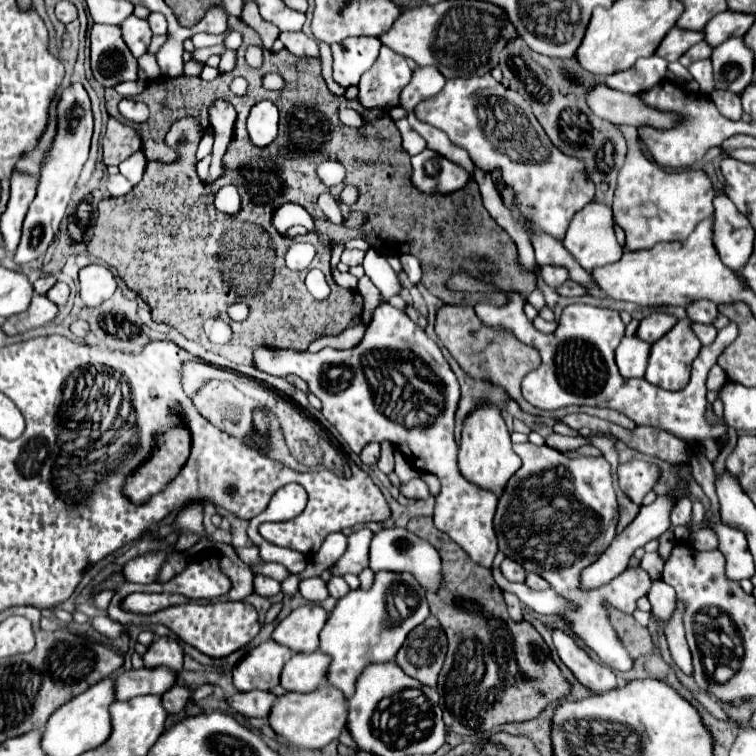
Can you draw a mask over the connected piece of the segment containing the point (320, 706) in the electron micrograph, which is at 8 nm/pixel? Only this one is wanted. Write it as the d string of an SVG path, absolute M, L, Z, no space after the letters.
M322 685L310 693L280 695L270 711L268 721L270 721L270 727L286 745L302 747L302 749L322 749L330 741L338 739L340 731L346 725L346 717L348 717L346 697L338 693L336 687Z

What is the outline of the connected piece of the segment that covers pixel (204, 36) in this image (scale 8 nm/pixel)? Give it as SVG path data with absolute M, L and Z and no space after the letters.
M226 31L224 35L210 35L210 33L198 33L192 37L192 43L194 43L194 49L202 49L202 47L212 47L212 45L218 45L222 43L222 39L228 35L230 31Z

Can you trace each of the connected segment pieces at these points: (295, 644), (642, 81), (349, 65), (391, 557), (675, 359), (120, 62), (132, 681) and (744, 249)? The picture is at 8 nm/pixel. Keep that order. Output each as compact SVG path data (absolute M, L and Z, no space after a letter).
M304 605L294 609L272 633L272 639L290 647L294 653L312 653L318 649L318 633L322 631L328 613L320 605Z
M652 55L648 59L638 59L630 69L622 73L614 73L604 81L608 87L614 87L626 93L644 93L664 79L666 67L668 67L666 59Z
M350 37L330 45L334 57L334 81L348 89L358 85L360 75L366 73L378 57L380 41L376 37Z
M390 527L390 529L382 529L372 537L370 543L370 569L376 571L408 571L412 573L418 583L422 583L422 587L426 591L438 591L440 581L442 581L442 573L440 573L440 557L438 551L424 539L418 539L418 535L412 535L408 529L404 527Z
M682 319L678 321L662 339L658 339L656 343L652 343L650 347L650 359L648 359L648 369L644 379L660 389L666 391L682 391L688 385L690 379L690 365L694 361L694 357L700 353L700 341L698 337L692 333L690 329L690 321Z
M92 25L90 27L90 65L92 75L98 83L104 87L116 87L124 81L136 81L138 79L138 63L126 49L126 43L120 37L120 29L114 25Z
M156 667L156 669L130 669L116 677L116 699L126 701L138 695L162 695L166 693L174 683L178 675L170 671L168 667Z
M716 193L714 197L712 243L722 263L734 271L746 265L754 247L752 225L724 193Z

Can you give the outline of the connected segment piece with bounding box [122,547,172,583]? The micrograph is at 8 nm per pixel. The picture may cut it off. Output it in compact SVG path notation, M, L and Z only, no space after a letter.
M164 549L160 553L152 553L152 555L142 555L132 559L130 563L124 565L122 575L126 581L130 583L154 583L160 565L164 563L164 559L172 553L172 549Z

